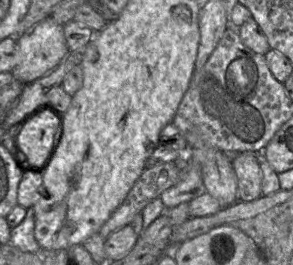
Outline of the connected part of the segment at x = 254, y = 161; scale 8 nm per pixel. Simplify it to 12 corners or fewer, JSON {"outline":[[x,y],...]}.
{"outline":[[229,154],[237,198],[262,196],[260,155]]}

